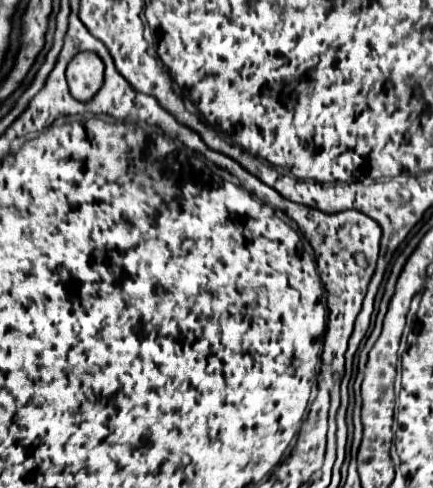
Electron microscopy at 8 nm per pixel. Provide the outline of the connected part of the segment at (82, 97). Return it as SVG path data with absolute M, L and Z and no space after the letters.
M77 54L67 68L67 82L73 98L79 102L89 102L103 86L103 70L103 60L97 54Z

